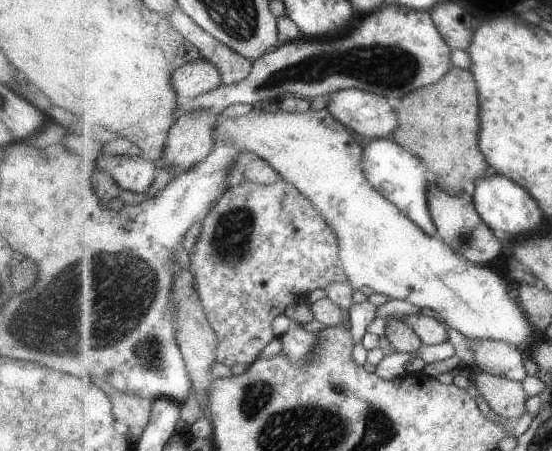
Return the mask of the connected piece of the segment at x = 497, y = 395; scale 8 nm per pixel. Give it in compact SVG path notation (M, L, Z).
M486 371L476 373L472 380L482 391L494 414L513 422L527 412L526 401L529 397L520 381L492 375Z

